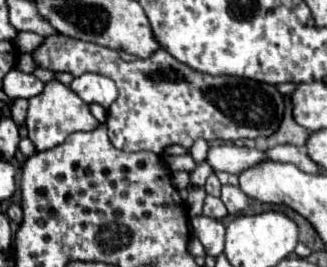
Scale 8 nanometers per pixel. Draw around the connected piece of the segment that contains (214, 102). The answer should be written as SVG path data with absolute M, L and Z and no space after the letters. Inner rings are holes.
M51 35L31 55L39 67L49 71L69 71L73 77L99 73L115 81L119 97L115 107L111 105L107 111L105 125L111 143L123 151L145 149L161 155L171 145L191 149L197 139L237 141L271 137L285 113L285 97L275 85L231 75L207 75L177 61L165 49L149 59L127 63L115 49L67 35Z

